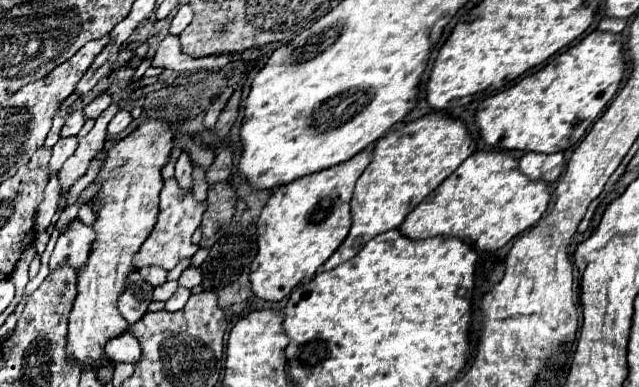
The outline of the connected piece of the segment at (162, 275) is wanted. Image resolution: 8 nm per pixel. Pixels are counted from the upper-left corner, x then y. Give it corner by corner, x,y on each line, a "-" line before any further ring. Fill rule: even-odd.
143,267
139,269
139,273
145,275
145,279
153,285
153,287
159,287
161,283
167,281
167,269
161,269
161,267

